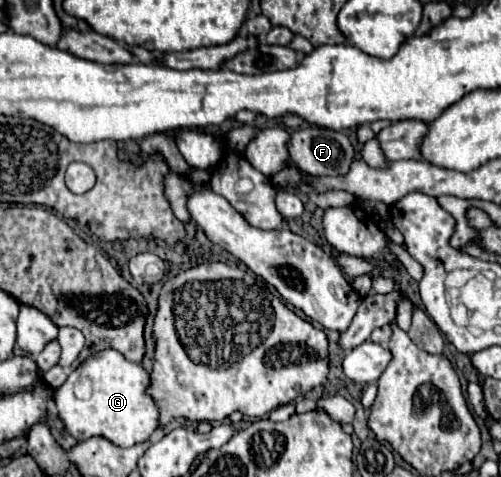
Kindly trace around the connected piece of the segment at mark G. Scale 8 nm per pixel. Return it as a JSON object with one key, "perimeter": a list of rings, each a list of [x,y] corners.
{"perimeter":[[[105,349],[87,357],[69,379],[53,391],[53,401],[65,431],[77,441],[105,437],[119,447],[131,447],[147,441],[157,429],[157,405],[145,393],[147,385],[149,373],[139,363],[125,361],[115,349]]]}

